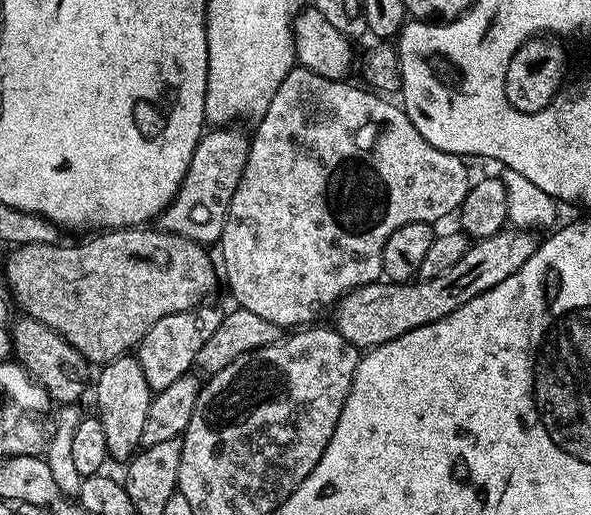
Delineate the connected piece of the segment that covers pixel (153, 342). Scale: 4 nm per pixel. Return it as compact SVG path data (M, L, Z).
M200 304L193 310L177 312L173 316L164 316L157 320L149 332L139 341L137 357L141 364L141 372L145 372L145 384L149 384L151 391L164 390L169 388L181 376L192 373L197 352L201 352L203 345L213 337L213 331L217 324L221 324L224 311L218 310L211 304Z

